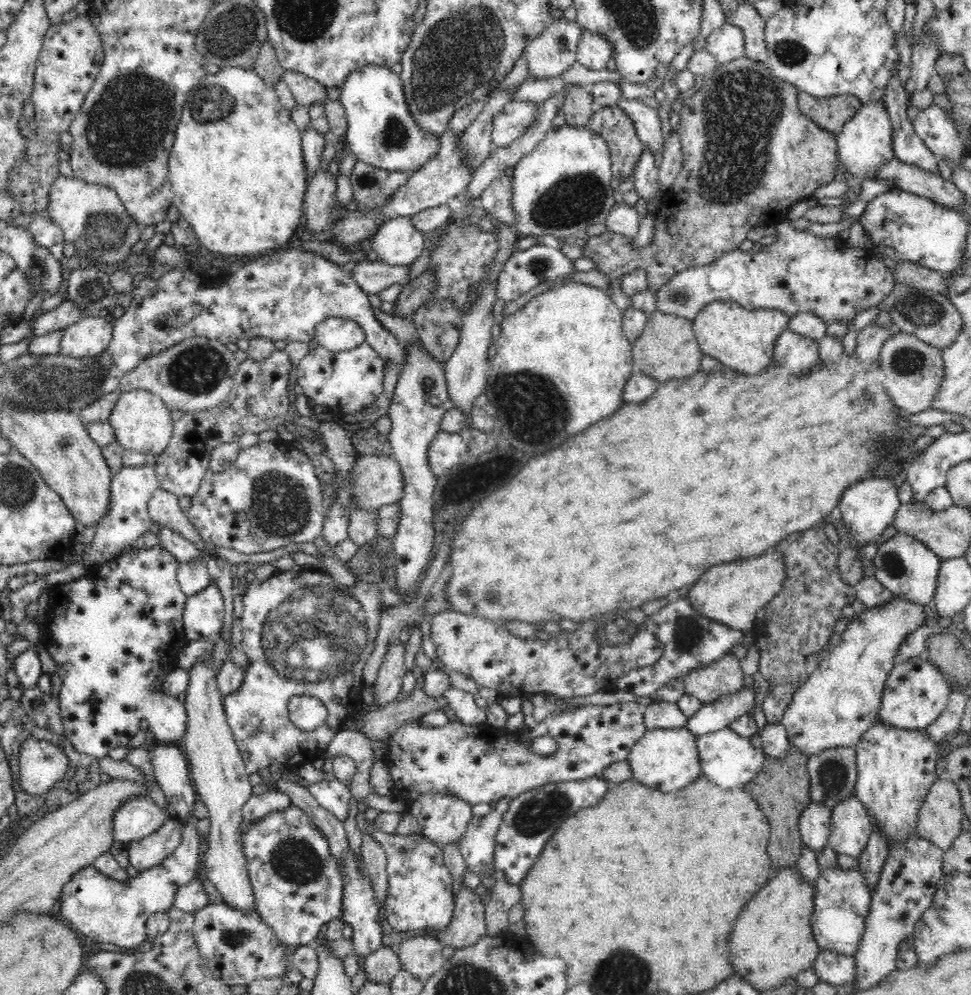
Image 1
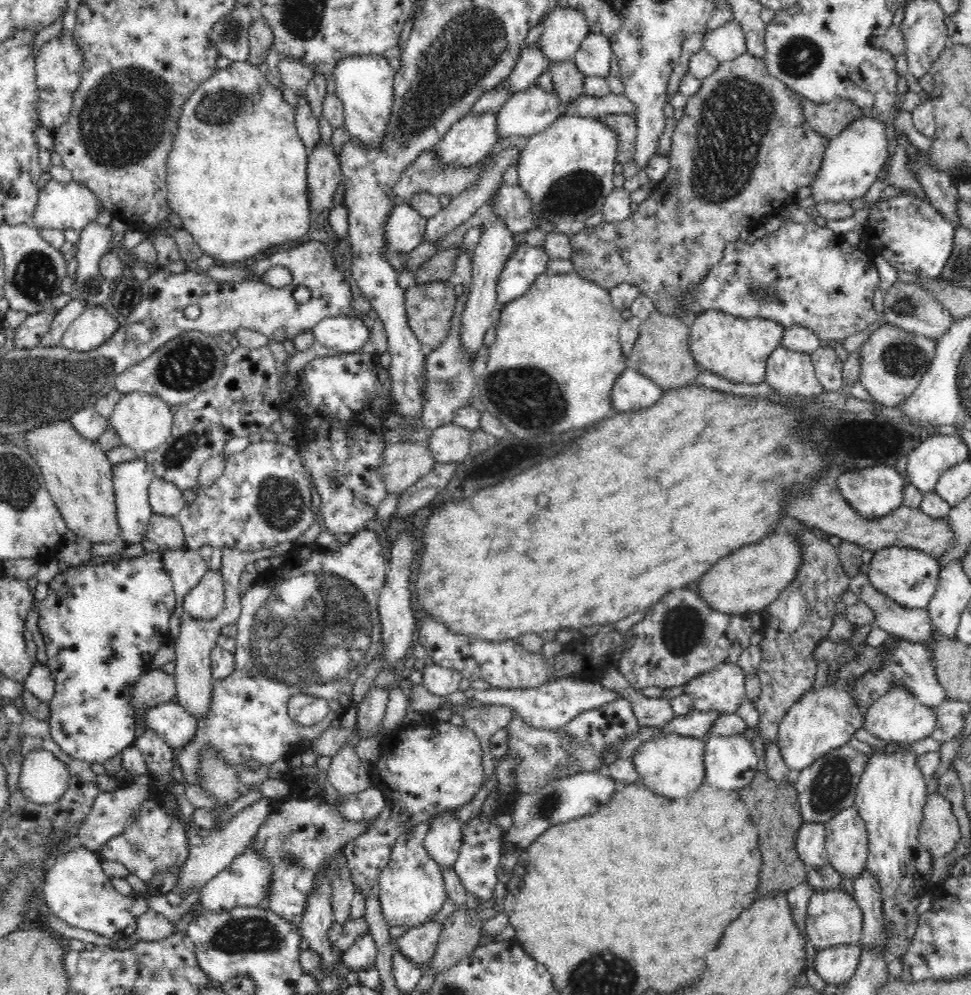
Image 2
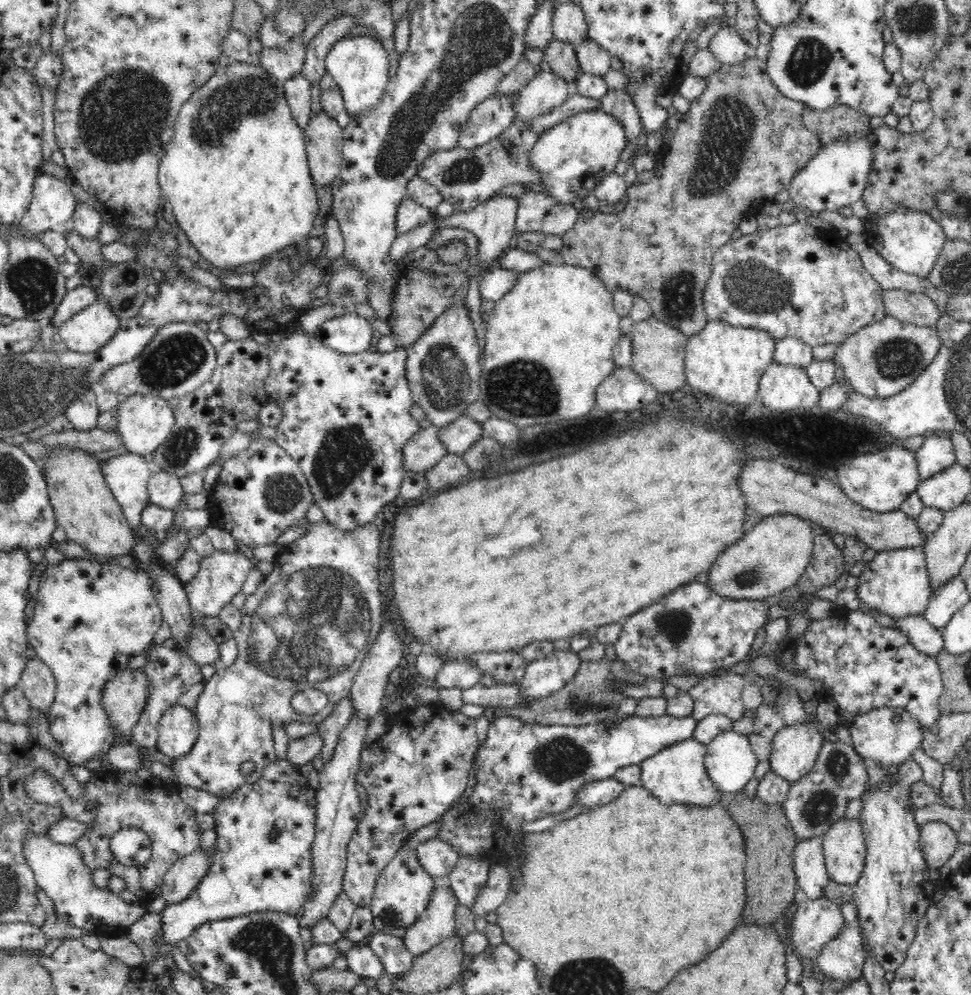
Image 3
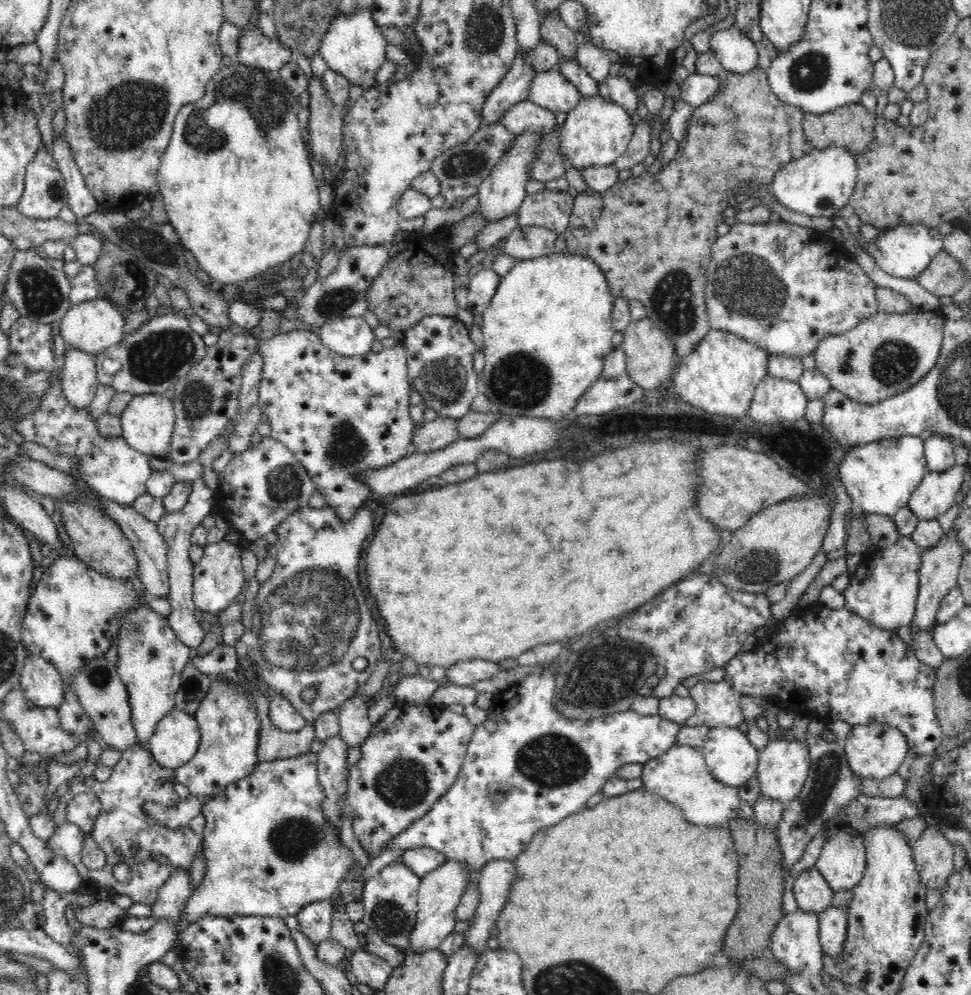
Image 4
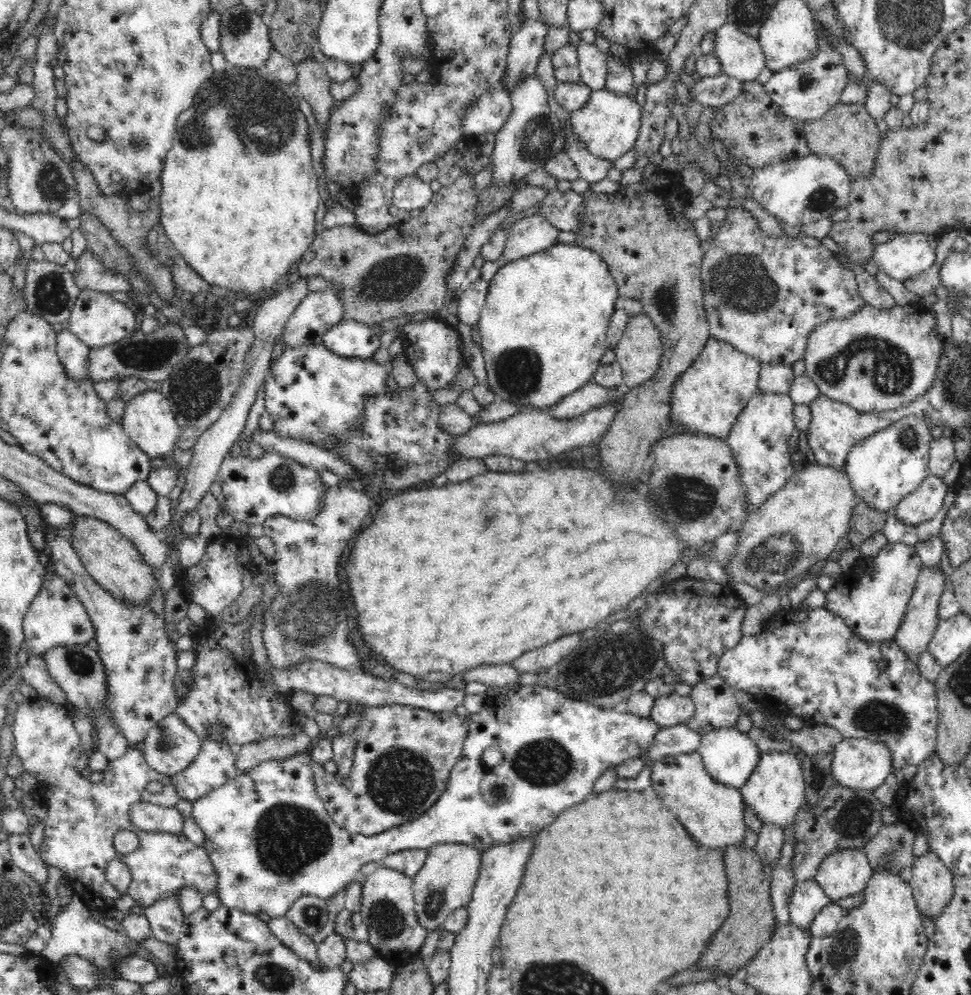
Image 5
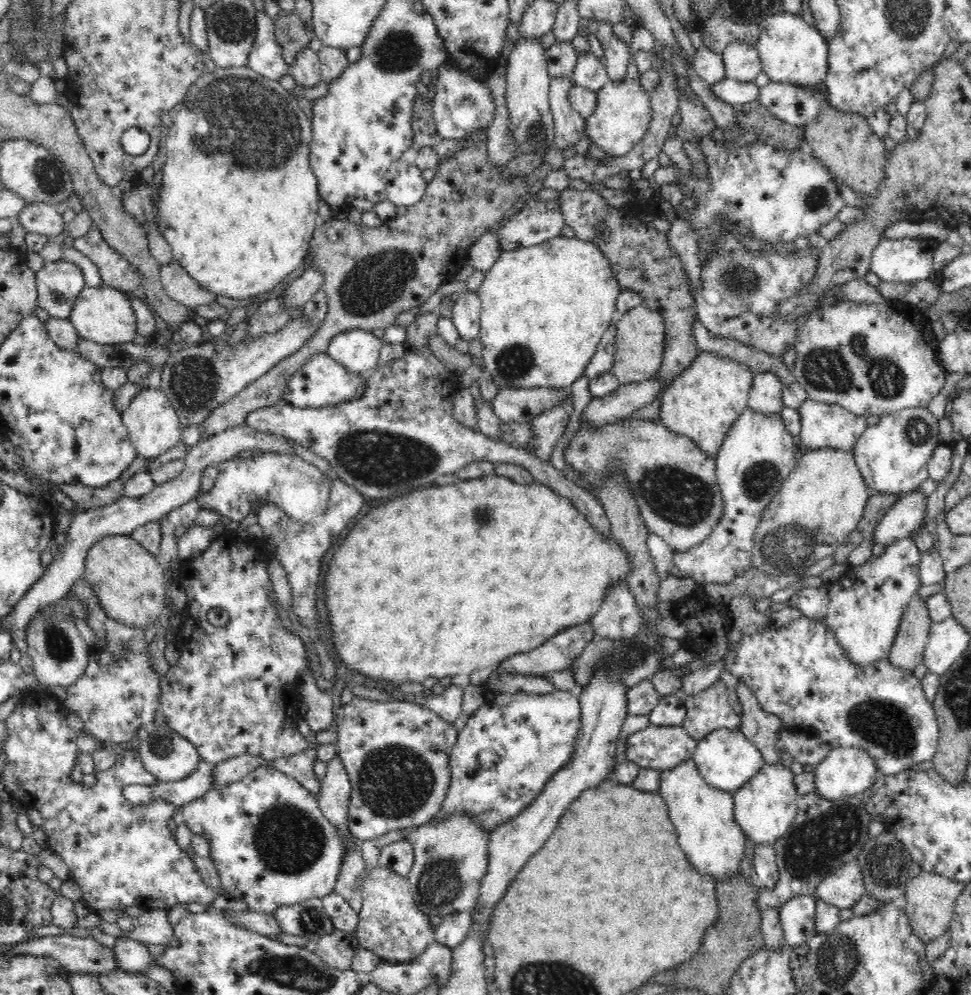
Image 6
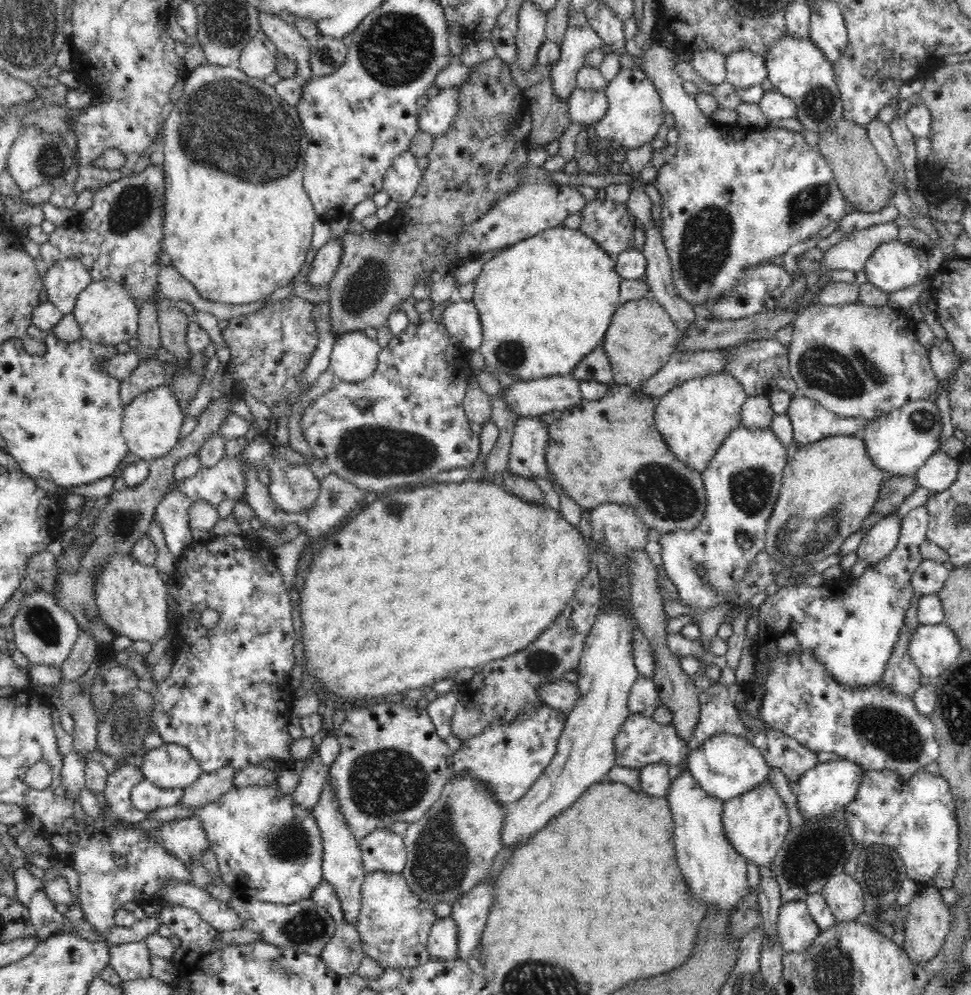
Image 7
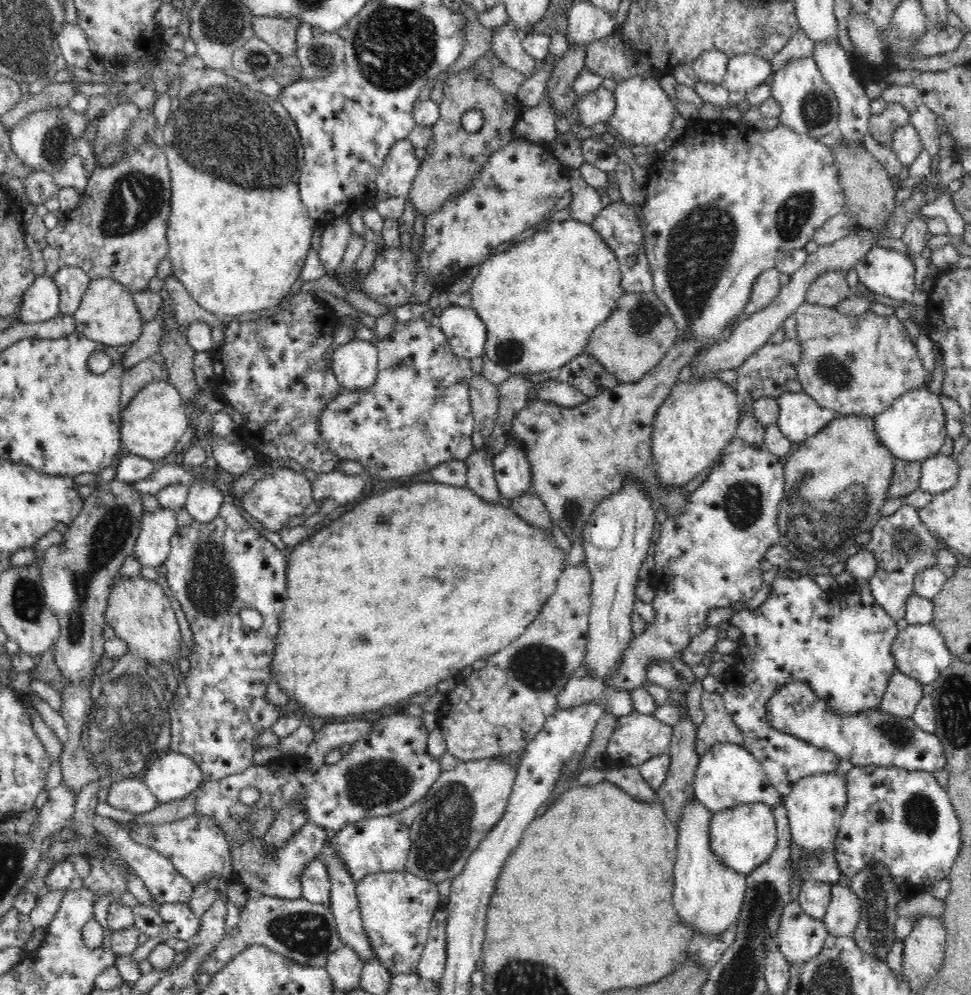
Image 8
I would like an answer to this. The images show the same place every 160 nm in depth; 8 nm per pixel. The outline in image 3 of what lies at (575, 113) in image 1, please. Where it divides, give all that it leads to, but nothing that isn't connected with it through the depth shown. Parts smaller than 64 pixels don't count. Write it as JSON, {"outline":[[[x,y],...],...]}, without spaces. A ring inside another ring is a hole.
{"outline":[[[553,39],[548,42],[543,54],[547,69],[564,78],[574,88],[575,80],[582,72],[575,47]]]}

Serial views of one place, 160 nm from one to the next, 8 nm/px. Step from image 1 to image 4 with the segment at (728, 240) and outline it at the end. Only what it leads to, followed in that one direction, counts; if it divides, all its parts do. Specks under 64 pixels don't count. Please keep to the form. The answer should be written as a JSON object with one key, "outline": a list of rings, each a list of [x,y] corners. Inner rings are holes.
{"outline":[[[757,66],[757,68],[744,75],[725,72],[724,76],[720,78],[720,86],[720,91],[707,104],[694,110],[691,122],[688,124],[687,135],[679,142],[679,149],[674,159],[659,174],[652,175],[645,172],[641,176],[633,176],[626,181],[618,181],[611,189],[604,192],[578,193],[575,196],[568,228],[563,233],[564,239],[566,239],[566,252],[571,255],[588,257],[600,266],[600,269],[606,275],[607,283],[615,298],[640,299],[640,302],[643,302],[644,307],[646,307],[646,313],[648,313],[647,317],[658,328],[661,328],[662,332],[669,338],[680,361],[682,361],[682,358],[686,358],[704,340],[704,336],[711,329],[705,304],[705,274],[711,259],[713,242],[716,242],[718,238],[716,226],[724,220],[722,218],[722,210],[727,210],[728,201],[734,197],[733,195],[728,195],[728,192],[736,188],[736,186],[742,186],[742,184],[752,181],[769,185],[774,180],[778,170],[782,170],[786,164],[806,156],[813,149],[813,145],[808,142],[803,129],[805,113],[801,109],[796,109],[794,106],[781,102],[772,93],[766,71]]]}

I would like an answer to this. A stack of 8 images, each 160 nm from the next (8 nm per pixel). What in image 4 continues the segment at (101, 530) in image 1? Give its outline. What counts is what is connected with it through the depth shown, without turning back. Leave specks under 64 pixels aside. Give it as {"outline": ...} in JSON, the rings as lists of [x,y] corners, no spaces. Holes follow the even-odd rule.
{"outline":[[[54,383],[47,391],[46,394],[39,400],[39,405],[33,410],[33,413],[24,415],[15,426],[15,431],[22,434],[28,442],[35,442],[41,444],[54,452],[65,454],[66,456],[75,456],[77,458],[78,466],[72,472],[74,476],[79,476],[97,494],[102,495],[104,498],[112,499],[123,506],[131,506],[141,494],[147,491],[147,480],[153,472],[150,467],[149,455],[142,454],[134,450],[126,439],[120,435],[117,437],[104,437],[96,425],[97,420],[90,415],[90,408],[76,409],[66,401],[63,389]]]}

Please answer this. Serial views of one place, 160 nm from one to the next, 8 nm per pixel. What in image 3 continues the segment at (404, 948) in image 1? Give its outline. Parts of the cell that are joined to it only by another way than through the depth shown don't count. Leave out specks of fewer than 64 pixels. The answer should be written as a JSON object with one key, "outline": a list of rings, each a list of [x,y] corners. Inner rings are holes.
{"outline":[[[447,879],[431,890],[427,909],[406,931],[403,941],[413,955],[424,954],[455,932],[457,898]]]}

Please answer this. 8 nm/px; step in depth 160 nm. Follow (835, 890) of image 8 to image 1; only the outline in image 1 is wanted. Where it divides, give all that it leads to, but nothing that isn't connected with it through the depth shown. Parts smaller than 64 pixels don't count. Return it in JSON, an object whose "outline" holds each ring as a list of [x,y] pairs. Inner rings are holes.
{"outline":[[[856,798],[836,804],[831,814],[831,830],[827,844],[838,854],[858,858],[872,834],[872,820],[866,807]]]}

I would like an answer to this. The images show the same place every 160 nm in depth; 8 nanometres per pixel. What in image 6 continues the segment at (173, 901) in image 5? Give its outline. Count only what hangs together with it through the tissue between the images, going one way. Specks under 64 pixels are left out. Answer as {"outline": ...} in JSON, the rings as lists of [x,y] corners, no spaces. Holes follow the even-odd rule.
{"outline":[[[148,909],[141,912],[138,926],[125,931],[124,936],[154,946],[168,945],[174,938],[175,931],[168,922],[167,909]]]}

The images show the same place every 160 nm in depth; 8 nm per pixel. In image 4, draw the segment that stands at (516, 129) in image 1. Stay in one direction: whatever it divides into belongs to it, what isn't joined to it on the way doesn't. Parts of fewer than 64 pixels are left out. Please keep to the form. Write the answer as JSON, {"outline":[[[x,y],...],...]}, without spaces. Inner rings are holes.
{"outline":[[[556,66],[534,77],[528,101],[552,112],[567,113],[576,108],[581,98],[577,87],[564,78]]]}

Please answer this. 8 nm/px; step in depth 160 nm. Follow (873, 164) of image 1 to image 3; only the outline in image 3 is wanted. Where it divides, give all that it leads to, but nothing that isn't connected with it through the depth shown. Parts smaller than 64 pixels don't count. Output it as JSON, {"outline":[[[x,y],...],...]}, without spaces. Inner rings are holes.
{"outline":[[[867,136],[840,138],[823,145],[819,153],[804,166],[804,170],[796,172],[788,183],[790,200],[798,207],[808,208],[814,214],[824,210],[838,211],[845,206],[851,207],[862,198],[872,172],[872,162],[873,150]]]}

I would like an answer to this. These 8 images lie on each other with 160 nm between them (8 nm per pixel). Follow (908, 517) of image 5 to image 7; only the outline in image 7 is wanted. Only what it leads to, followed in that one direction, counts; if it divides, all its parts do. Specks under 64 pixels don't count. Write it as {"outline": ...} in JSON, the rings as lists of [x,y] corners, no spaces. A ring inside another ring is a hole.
{"outline":[[[892,514],[872,519],[871,527],[867,529],[856,551],[857,559],[870,568],[889,556],[899,542],[902,521],[902,519],[892,517]]]}

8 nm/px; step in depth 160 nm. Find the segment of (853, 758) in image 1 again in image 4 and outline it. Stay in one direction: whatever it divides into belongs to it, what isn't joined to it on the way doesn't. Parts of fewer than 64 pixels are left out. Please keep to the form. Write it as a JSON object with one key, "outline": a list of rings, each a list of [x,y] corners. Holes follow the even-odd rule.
{"outline":[[[814,716],[807,726],[806,739],[809,745],[810,766],[802,791],[796,798],[785,805],[782,820],[776,829],[778,844],[781,850],[783,873],[788,874],[792,866],[802,858],[808,842],[826,824],[829,818],[847,804],[850,804],[860,792],[862,783],[848,766],[845,760],[843,743],[827,742],[820,737],[824,732],[826,719]]]}

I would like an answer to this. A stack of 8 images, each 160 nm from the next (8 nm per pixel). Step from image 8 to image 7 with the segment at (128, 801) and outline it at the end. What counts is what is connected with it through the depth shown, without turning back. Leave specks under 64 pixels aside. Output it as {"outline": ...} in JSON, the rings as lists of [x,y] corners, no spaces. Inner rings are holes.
{"outline":[[[142,780],[140,784],[136,784],[132,788],[131,801],[138,810],[149,813],[161,808],[168,808],[168,806],[178,805],[183,792],[184,789],[160,789],[152,783]]]}

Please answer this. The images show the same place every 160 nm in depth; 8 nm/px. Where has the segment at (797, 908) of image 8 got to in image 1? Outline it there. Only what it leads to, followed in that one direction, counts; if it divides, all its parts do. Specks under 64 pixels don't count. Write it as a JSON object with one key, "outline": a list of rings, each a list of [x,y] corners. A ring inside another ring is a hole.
{"outline":[[[811,802],[799,818],[799,831],[806,848],[818,854],[824,850],[831,830],[831,814],[833,809]]]}

